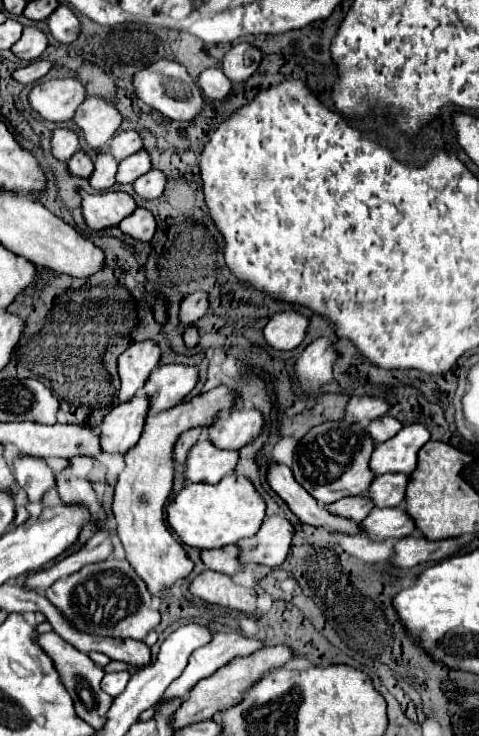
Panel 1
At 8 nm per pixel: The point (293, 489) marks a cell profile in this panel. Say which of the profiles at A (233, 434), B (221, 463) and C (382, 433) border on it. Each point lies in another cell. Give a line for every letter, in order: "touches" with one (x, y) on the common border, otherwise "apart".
A: apart
B: apart
C: apart

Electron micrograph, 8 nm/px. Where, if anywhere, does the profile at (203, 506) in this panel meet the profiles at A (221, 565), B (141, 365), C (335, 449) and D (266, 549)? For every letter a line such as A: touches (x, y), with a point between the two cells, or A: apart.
A: touches (219, 547)
B: apart
C: apart
D: touches (254, 534)

